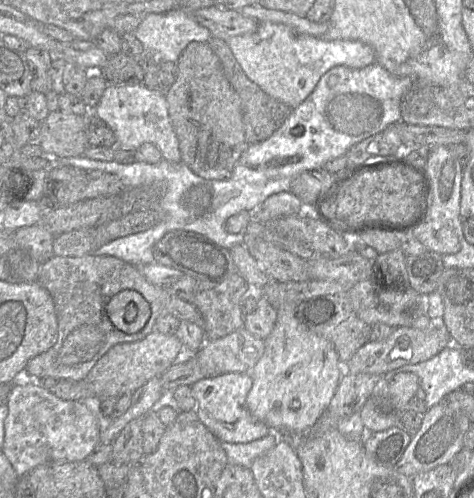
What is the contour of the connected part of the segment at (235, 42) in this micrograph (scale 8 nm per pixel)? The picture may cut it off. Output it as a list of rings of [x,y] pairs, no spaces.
[[[259,22],[255,32],[227,40],[246,76],[264,92],[292,108],[299,106],[314,90],[320,78],[335,66],[364,68],[375,62],[374,50],[356,40],[323,40],[299,34],[284,24]]]

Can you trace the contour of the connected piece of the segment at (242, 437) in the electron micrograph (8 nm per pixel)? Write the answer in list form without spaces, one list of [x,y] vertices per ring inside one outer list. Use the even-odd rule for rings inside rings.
[[[229,372],[205,377],[190,386],[196,400],[195,412],[198,418],[220,441],[248,443],[272,432],[266,424],[256,420],[246,406],[247,394],[252,384],[253,380],[249,373]]]

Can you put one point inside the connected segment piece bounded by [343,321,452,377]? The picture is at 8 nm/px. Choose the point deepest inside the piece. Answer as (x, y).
(405, 345)

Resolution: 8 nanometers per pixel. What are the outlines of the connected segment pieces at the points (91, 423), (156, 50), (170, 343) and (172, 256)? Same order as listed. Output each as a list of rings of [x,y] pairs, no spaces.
[[[19,378],[6,401],[8,415],[4,421],[2,451],[20,477],[36,466],[48,462],[85,460],[100,444],[100,426],[96,415],[82,401],[63,400],[39,386],[33,378]]]
[[[179,7],[164,13],[147,14],[133,31],[133,35],[142,43],[145,52],[155,55],[159,61],[177,62],[190,42],[207,43],[211,33],[194,18],[191,11]]]
[[[155,329],[141,340],[113,346],[103,355],[85,378],[94,387],[94,396],[101,399],[133,394],[153,377],[160,377],[184,356],[184,348],[176,335],[162,334]]]
[[[184,230],[166,233],[153,246],[153,256],[155,264],[179,270],[197,282],[218,284],[237,272],[230,250],[215,244],[205,236]]]

